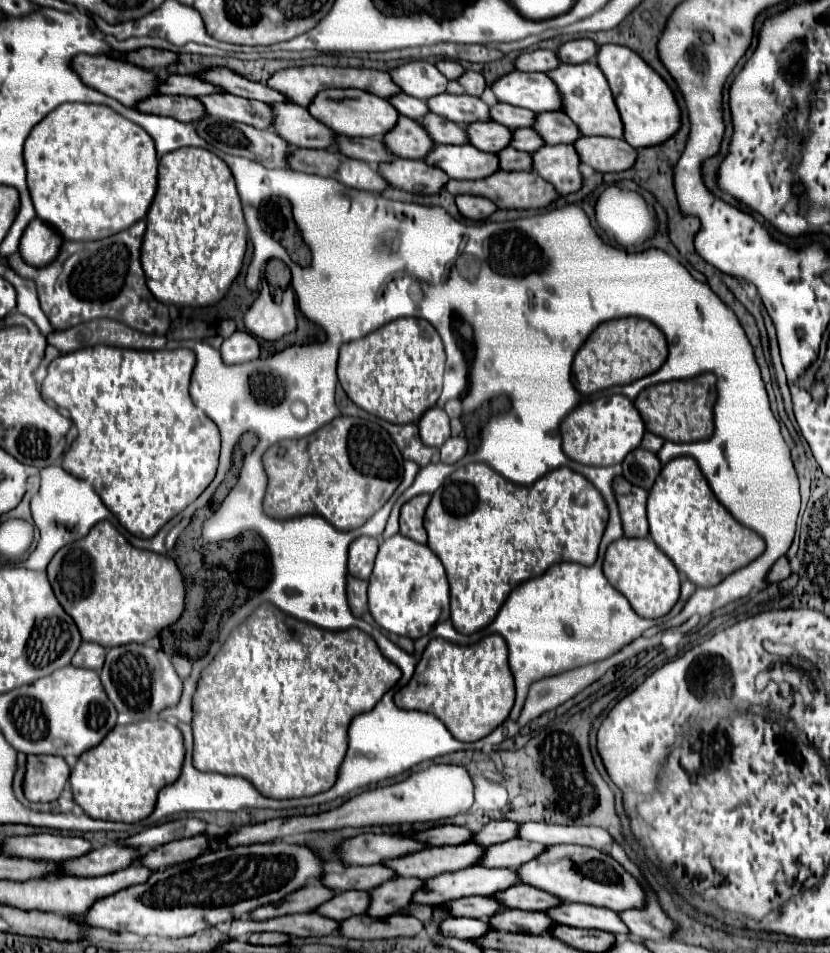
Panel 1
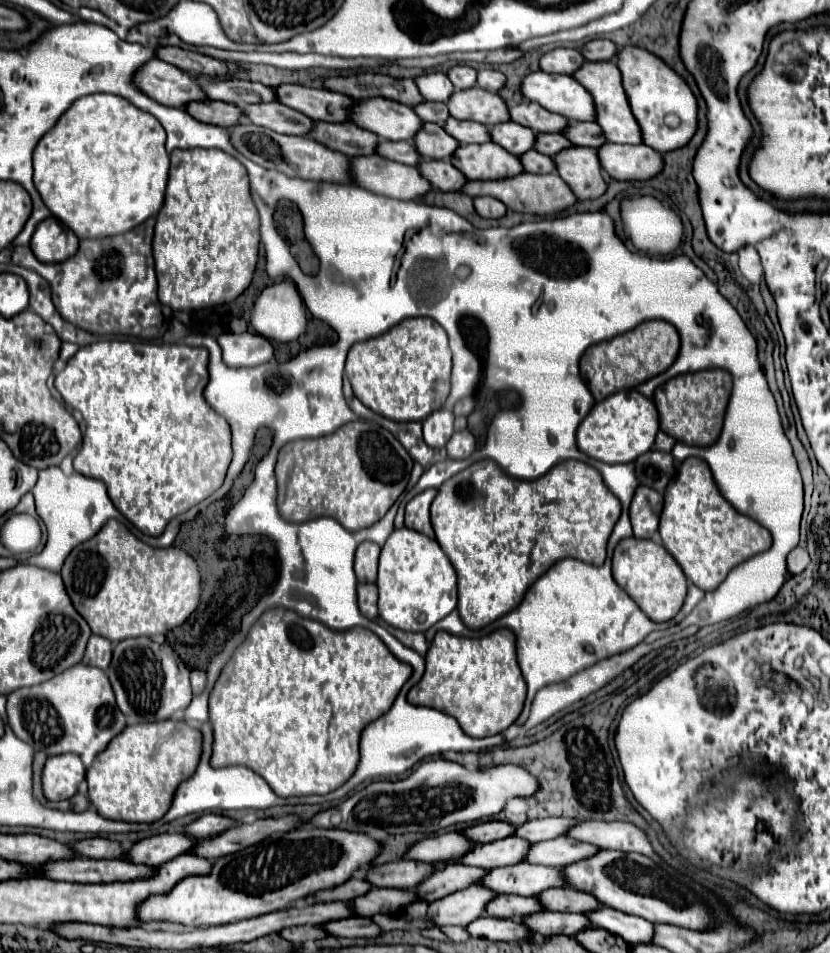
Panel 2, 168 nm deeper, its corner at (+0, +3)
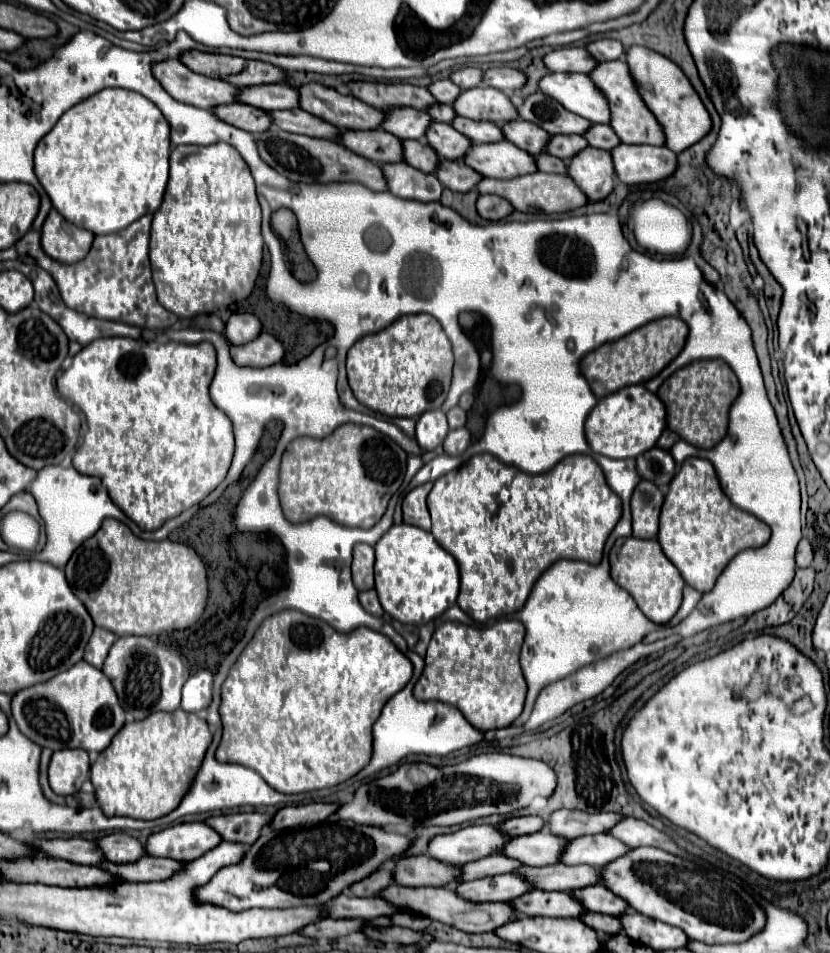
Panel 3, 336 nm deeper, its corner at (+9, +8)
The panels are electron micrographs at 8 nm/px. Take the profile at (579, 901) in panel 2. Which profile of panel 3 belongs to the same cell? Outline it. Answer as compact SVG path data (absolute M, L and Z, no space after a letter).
M587 885L587 887L579 887L569 891L569 895L579 901L587 911L597 911L597 913L607 913L607 915L619 915L623 913L627 907L625 903L615 897L613 893L609 893L609 889L605 889L603 885Z

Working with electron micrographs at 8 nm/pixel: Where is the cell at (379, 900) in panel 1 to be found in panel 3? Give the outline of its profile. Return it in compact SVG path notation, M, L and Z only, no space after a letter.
M489 855L483 859L477 859L473 863L461 865L461 881L471 881L471 879L481 879L481 877L493 877L501 873L511 873L519 867L519 861L513 861L503 855Z

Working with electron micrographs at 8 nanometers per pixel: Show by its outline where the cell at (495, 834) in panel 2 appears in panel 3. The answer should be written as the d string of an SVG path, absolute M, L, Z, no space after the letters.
M509 817L499 825L499 829L503 833L507 833L509 837L515 837L515 835L541 831L543 825L545 825L545 821L541 817Z

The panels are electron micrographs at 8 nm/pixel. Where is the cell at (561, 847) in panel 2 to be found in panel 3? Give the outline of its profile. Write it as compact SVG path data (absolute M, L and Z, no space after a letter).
M607 833L599 835L581 835L575 839L569 839L565 843L565 849L561 851L561 863L565 865L607 865L613 861L613 857L619 857L621 853L627 853L629 847L625 847L615 837L609 837Z

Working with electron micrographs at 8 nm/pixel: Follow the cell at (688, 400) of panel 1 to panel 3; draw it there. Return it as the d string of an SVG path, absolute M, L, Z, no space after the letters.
M705 359L689 363L675 371L657 391L667 409L667 427L687 443L699 449L711 449L727 429L727 411L739 395L739 381L731 367L721 359Z

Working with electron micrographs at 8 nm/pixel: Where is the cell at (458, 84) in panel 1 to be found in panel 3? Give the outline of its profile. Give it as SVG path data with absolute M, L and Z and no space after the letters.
M491 67L491 69L483 71L481 83L485 87L495 87L503 93L511 93L525 83L525 75L517 69L511 69L511 67Z

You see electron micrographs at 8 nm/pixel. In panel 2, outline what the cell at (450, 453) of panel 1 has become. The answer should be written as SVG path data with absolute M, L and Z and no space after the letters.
M468 430L454 432L450 442L446 444L448 458L468 458L474 452L474 448L476 448L476 440Z

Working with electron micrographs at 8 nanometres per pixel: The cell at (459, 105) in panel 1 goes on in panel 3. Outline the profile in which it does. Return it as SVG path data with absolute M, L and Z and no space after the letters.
M483 85L463 91L455 99L453 109L461 117L491 121L495 125L505 125L505 121L517 119L517 109L511 105L509 97L499 89Z

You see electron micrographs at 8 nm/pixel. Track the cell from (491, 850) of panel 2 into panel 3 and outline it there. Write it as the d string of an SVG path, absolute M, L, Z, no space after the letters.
M545 831L529 833L529 835L509 839L509 843L503 849L499 849L499 855L513 857L533 867L553 865L553 863L559 863L559 855L565 841L567 839L553 837L551 833L545 833Z

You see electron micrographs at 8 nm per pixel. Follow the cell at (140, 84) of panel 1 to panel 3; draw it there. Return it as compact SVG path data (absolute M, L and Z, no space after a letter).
M179 59L157 61L153 65L153 75L161 83L161 87L171 93L173 99L199 109L211 109L215 105L235 101L237 87L219 79L193 73Z

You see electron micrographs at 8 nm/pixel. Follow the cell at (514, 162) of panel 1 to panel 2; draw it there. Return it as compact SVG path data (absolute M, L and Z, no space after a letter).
M530 150L526 152L524 156L520 156L526 172L532 172L532 174L552 174L556 172L556 164L550 156L544 156L536 150Z

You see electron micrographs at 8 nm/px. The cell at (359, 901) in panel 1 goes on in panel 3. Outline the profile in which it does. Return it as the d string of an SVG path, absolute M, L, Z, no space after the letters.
M391 883L377 897L381 897L381 899L385 897L385 901L395 905L397 909L403 909L403 911L409 909L409 913L425 915L429 919L457 927L465 933L489 933L489 931L501 927L503 923L507 923L515 915L515 911L509 907L509 903L469 903L469 901L463 901L461 897L457 897L457 893L447 887L399 887L399 885Z

